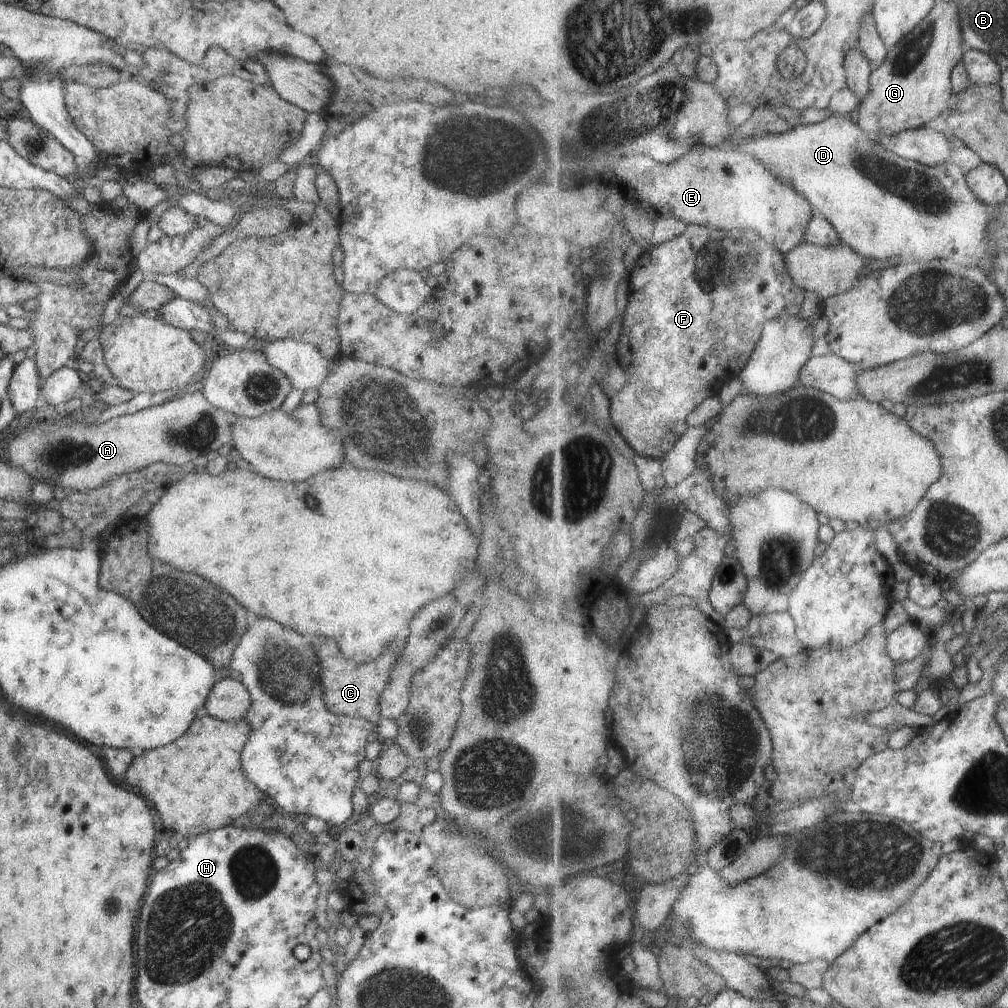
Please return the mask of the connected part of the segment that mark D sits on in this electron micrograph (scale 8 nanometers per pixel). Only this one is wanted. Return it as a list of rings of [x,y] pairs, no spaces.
[[[834,114],[829,119],[822,121],[821,123],[811,124],[806,126],[800,126],[800,128],[794,128],[790,134],[762,134],[762,136],[756,136],[752,138],[746,146],[744,146],[746,152],[754,154],[760,162],[764,162],[766,168],[770,168],[778,178],[782,178],[784,182],[792,184],[798,192],[802,192],[816,210],[822,210],[828,220],[834,224],[834,226],[840,232],[844,243],[849,244],[858,250],[860,254],[864,254],[866,258],[872,258],[872,260],[890,260],[890,258],[906,258],[906,262],[910,262],[910,256],[912,252],[918,254],[918,260],[926,260],[926,262],[932,262],[932,260],[954,260],[954,262],[962,262],[962,264],[974,264],[974,266],[982,266],[982,269],[987,270],[991,276],[996,275],[995,264],[992,262],[997,253],[997,248],[993,246],[989,239],[988,228],[989,224],[993,221],[995,216],[990,214],[990,206],[986,205],[977,197],[975,192],[968,186],[966,182],[966,175],[962,174],[962,170],[956,166],[956,164],[946,164],[946,166],[938,166],[938,168],[930,168],[930,166],[924,166],[920,162],[912,162],[912,160],[906,160],[894,152],[888,152],[882,144],[878,144],[866,133],[863,128],[854,122],[850,116],[844,114]]]

